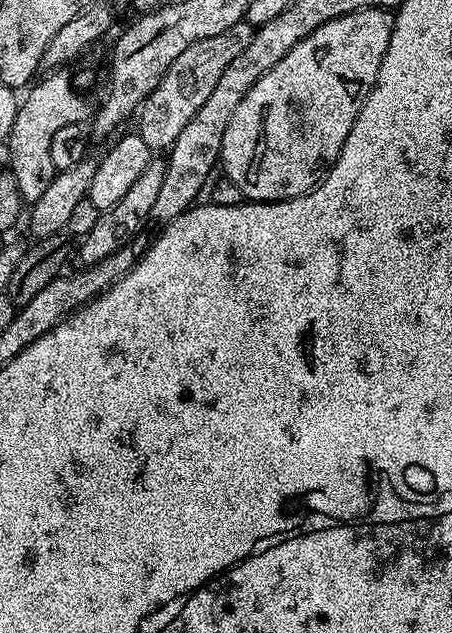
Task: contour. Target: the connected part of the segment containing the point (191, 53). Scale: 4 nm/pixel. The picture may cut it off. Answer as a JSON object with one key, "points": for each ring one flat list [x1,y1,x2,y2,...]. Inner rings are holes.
{"points":[[242,22,231,26,231,30,223,30,223,34,215,34,215,38,203,38,203,42,195,42,171,62,171,66,163,74,163,78,155,86,155,90,147,97,144,104,139,109,141,116,141,128,139,135,147,146,154,150,168,150,179,138,183,131,183,126,191,122,191,117,207,102,207,97,211,95,211,90,219,83,219,77,223,70,232,62,238,54,243,54,251,42,254,25]]}

